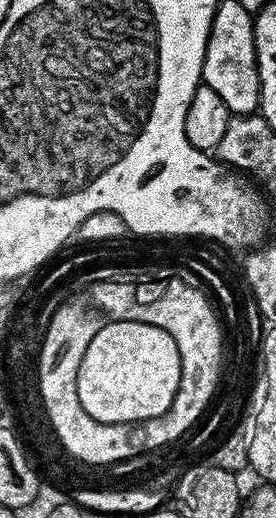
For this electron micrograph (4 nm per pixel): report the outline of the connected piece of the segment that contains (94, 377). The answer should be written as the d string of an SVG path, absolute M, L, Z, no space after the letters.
M123 319L103 322L84 353L84 361L80 361L80 402L100 423L134 423L160 417L176 397L181 368L180 349L164 329Z

